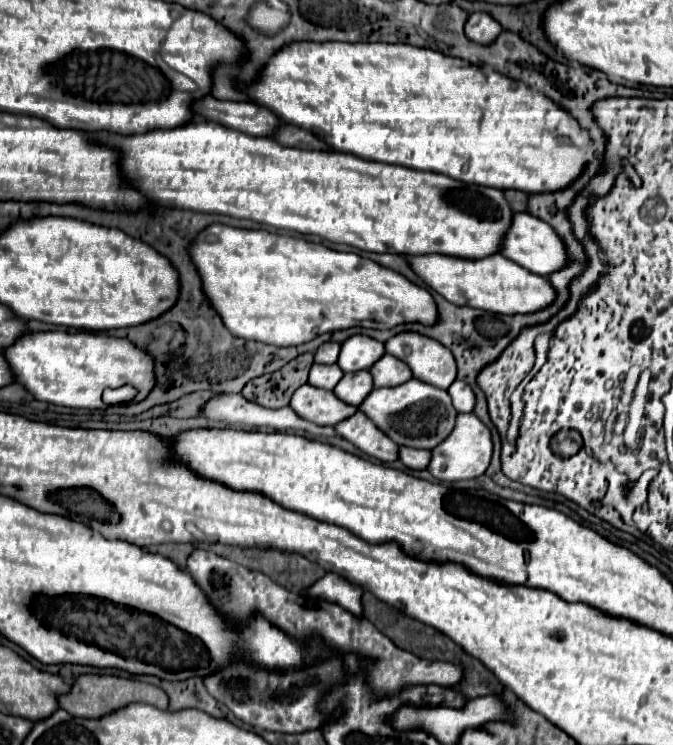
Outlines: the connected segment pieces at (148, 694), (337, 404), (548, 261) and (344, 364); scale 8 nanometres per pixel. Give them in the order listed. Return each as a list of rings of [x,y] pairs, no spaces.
[[[80,674],[74,680],[70,692],[58,696],[60,708],[70,712],[72,716],[102,716],[102,712],[122,708],[132,702],[154,704],[156,708],[162,708],[162,710],[168,708],[168,696],[158,686],[142,682],[142,680],[134,680],[134,678],[114,676],[114,674]]]
[[[304,384],[294,392],[294,396],[290,400],[290,408],[294,408],[294,412],[300,418],[310,420],[318,426],[334,426],[336,422],[352,416],[358,410],[358,408],[338,400],[334,396],[334,392],[314,388],[310,384]]]
[[[514,212],[512,216],[512,224],[506,232],[506,236],[500,242],[502,248],[502,256],[510,258],[512,262],[516,262],[518,266],[540,274],[540,276],[548,276],[560,268],[566,266],[566,250],[562,240],[558,238],[558,234],[550,228],[550,224],[546,224],[544,220],[528,214],[528,212]]]
[[[354,334],[342,342],[338,366],[342,368],[342,372],[368,370],[370,364],[374,364],[382,354],[384,354],[382,342],[364,334]]]

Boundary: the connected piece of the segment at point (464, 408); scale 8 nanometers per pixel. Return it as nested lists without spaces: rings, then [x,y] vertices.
[[[454,380],[454,384],[448,388],[448,394],[452,398],[452,404],[458,412],[472,412],[474,408],[474,392],[468,384],[462,384],[462,380]]]

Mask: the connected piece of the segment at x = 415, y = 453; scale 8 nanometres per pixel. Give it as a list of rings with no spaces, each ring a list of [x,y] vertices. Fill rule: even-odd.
[[[400,446],[398,458],[400,458],[400,462],[402,462],[406,468],[412,468],[412,470],[424,470],[426,464],[430,462],[430,452],[422,452],[422,450],[416,450],[416,448]]]

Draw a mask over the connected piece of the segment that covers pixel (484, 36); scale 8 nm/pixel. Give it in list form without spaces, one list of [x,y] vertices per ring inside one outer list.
[[[482,12],[472,14],[466,22],[466,36],[478,44],[484,44],[484,46],[492,44],[500,32],[502,32],[500,24],[492,16],[482,14]]]

